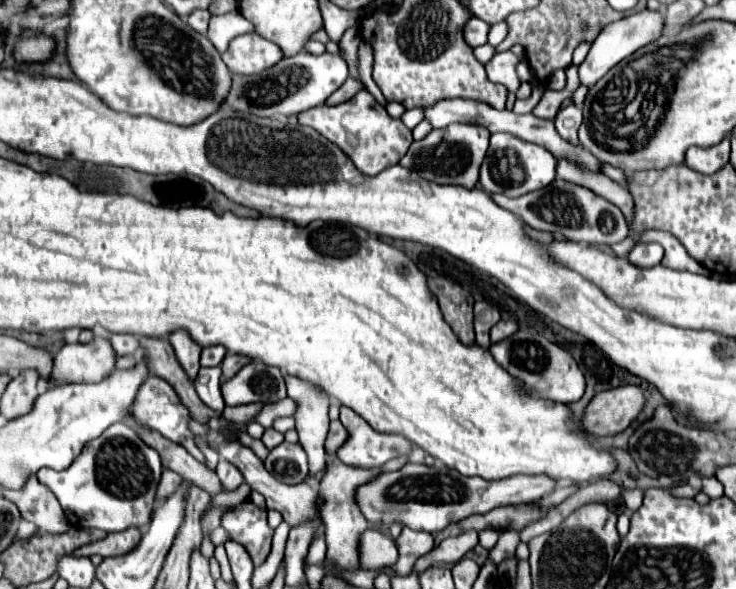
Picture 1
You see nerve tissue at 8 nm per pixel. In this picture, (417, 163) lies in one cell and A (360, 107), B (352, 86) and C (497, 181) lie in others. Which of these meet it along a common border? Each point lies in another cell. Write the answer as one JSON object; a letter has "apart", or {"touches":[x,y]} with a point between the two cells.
{"A":{"touches":[406,152]},"B":"apart","C":{"touches":[483,159]}}

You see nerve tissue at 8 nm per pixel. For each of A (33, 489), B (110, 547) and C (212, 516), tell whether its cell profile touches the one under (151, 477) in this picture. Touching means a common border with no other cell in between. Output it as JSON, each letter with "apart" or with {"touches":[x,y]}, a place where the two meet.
{"A":{"touches":[55,498]},"B":{"touches":[126,528]},"C":"apart"}

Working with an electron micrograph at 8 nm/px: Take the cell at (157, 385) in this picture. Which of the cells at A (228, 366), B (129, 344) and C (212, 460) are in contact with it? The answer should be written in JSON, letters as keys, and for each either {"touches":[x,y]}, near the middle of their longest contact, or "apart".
{"A":"apart","B":"apart","C":{"touches":[199,449]}}

